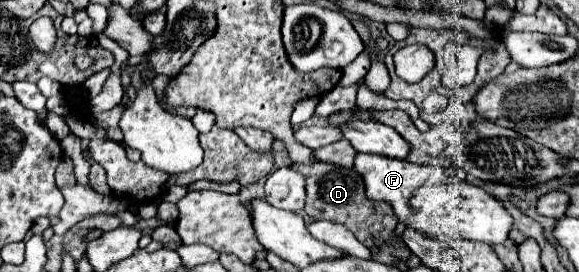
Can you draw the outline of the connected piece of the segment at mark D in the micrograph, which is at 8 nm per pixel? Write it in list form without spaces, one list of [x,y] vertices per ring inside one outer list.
[[[311,156],[311,164],[291,164],[307,180],[307,204],[305,212],[315,220],[333,220],[345,224],[359,242],[367,248],[383,244],[399,244],[395,240],[397,218],[389,204],[371,202],[365,198],[365,186],[361,176],[353,168],[339,168],[337,164],[327,164]]]

